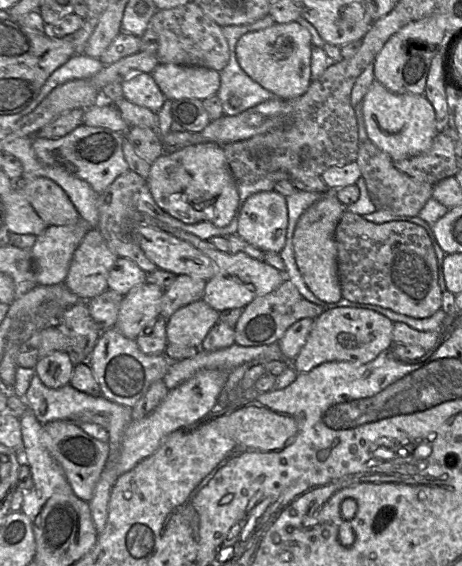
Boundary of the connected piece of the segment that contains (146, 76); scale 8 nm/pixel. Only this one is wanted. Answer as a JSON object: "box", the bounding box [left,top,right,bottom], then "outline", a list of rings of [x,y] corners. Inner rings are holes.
{"box":[121,73,166,113],"outline":[[[149,73],[134,74],[121,83],[123,97],[157,113],[166,98]]]}

